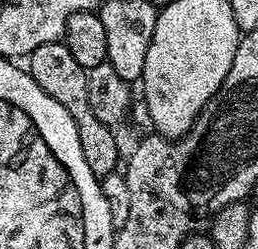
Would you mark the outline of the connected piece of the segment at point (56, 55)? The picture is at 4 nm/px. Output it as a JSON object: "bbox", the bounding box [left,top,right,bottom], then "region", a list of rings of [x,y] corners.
{"bbox":[29,42,121,178],"region":[[[61,42],[37,46],[37,50],[33,50],[30,54],[29,63],[31,63],[29,65],[31,77],[37,82],[37,86],[41,86],[45,94],[57,98],[57,102],[61,102],[61,106],[69,110],[77,126],[77,138],[81,138],[81,151],[85,153],[85,162],[89,162],[89,170],[93,170],[93,174],[100,178],[116,171],[121,164],[119,144],[115,141],[114,134],[111,133],[114,132],[112,125],[99,121],[93,115],[93,110],[89,110],[87,69],[82,68],[75,61],[73,54],[69,54],[69,50]]]}

